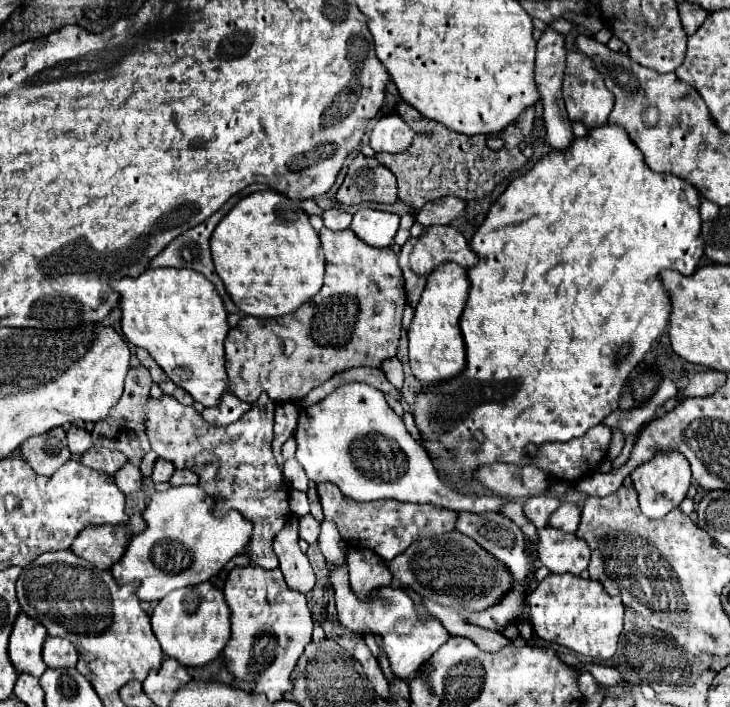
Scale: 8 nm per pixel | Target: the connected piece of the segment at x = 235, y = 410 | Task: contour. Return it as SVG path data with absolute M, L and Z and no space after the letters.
M224 393L220 407L216 407L216 409L204 409L202 411L202 419L208 421L210 425L224 427L224 425L230 425L230 423L238 421L248 409L250 409L250 405L244 403L244 401L240 401L236 395Z

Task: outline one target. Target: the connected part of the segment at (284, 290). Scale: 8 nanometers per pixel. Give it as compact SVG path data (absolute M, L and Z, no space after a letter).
M256 191L244 197L214 229L212 241L212 259L216 273L226 285L236 307L252 317L282 317L300 309L308 303L322 287L324 277L324 253L318 239L318 233L310 225L308 215L302 209L302 201L292 201L276 191Z

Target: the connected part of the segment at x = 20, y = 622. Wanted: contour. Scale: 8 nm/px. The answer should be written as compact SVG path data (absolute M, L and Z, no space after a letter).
M20 613L14 621L14 629L10 633L10 661L20 673L30 673L40 677L46 671L46 663L42 661L42 645L48 633L40 621L30 619L26 613Z

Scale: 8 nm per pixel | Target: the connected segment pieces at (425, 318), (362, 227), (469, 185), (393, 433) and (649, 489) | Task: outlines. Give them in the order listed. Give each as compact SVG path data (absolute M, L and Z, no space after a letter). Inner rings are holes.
M438 269L428 277L428 283L422 291L420 303L414 311L414 319L408 331L410 345L410 367L414 377L424 385L436 385L440 381L448 381L448 377L456 377L456 373L464 371L466 353L464 353L464 337L460 337L460 313L464 311L464 301L468 301L470 281L466 269L454 269L448 273L446 283L438 285Z
M358 209L352 219L352 231L372 247L388 247L398 231L400 217L388 211Z
M400 103L398 115L412 127L414 141L412 147L404 153L378 153L376 159L388 167L396 179L398 179L398 197L410 205L414 211L420 211L428 201L440 199L446 195L456 195L462 199L482 199L486 197L500 181L510 177L514 171L520 171L526 163L524 155L520 153L520 143L524 137L532 133L534 127L534 107L526 109L516 123L506 127L500 137L504 141L502 149L490 149L486 145L488 137L468 137L456 131L450 131L448 127L440 125L438 121L422 117L412 105Z
M344 383L322 401L302 409L294 439L298 445L296 459L308 479L314 483L334 483L354 501L398 499L474 513L498 511L506 503L504 497L460 495L444 485L426 449L410 437L404 421L388 405L386 395L368 383ZM352 385L358 385L358 391Z
M676 451L656 453L656 457L652 457L650 461L644 461L642 465L638 465L630 473L630 477L632 477L634 489L638 491L640 509L650 519L660 519L668 511L672 511L674 507L678 507L682 503L682 499L686 497L688 487L692 483L692 473L690 473L688 459L682 453L676 453Z

